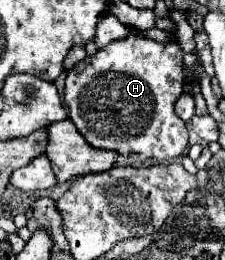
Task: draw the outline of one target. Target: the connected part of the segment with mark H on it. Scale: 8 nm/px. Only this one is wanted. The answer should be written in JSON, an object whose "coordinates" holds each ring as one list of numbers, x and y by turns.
{"coordinates":[[131,35,123,41,109,43,105,49,99,49,93,57,85,57,73,71,69,71,63,97,69,119,91,147,139,157,141,163,165,161,179,157,189,145,189,131,175,113,175,101,183,93,183,81,183,51,179,43,157,43,153,39]]}

